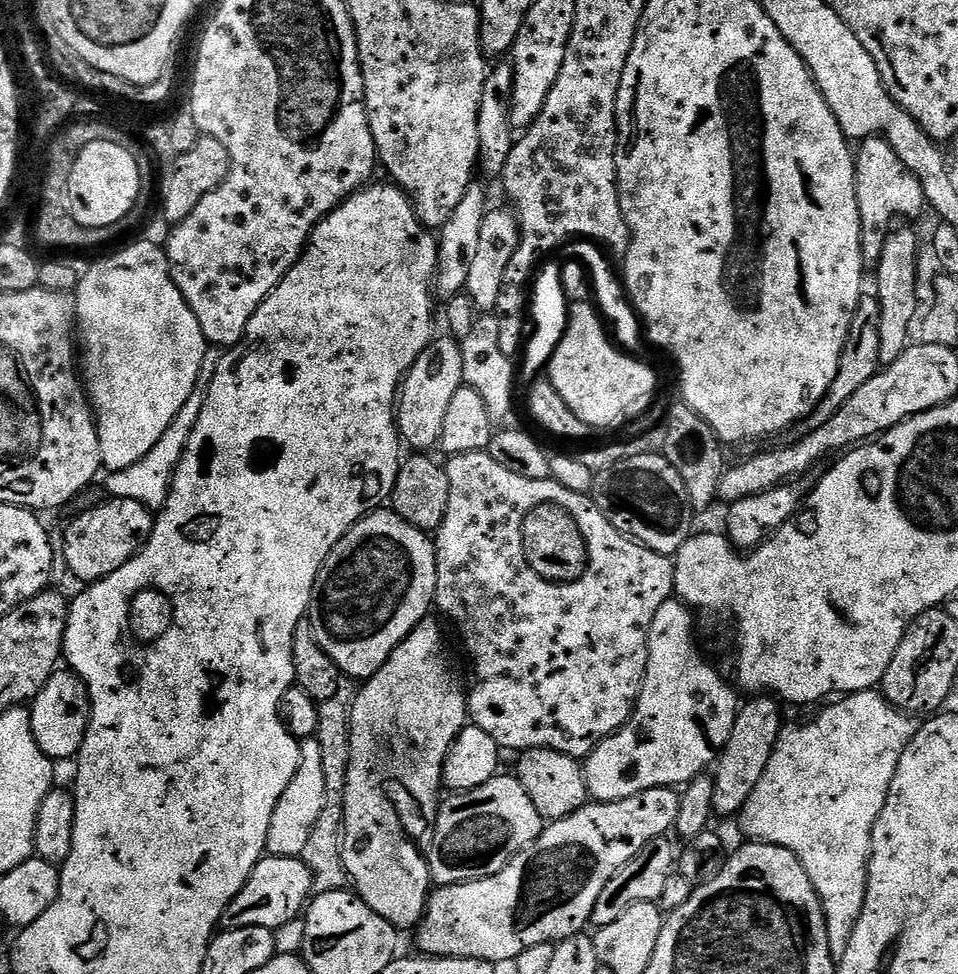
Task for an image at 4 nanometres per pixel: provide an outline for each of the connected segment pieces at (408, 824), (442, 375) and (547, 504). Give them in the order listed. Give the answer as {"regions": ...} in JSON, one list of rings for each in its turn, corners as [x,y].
{"regions":[[[[425,618],[405,640],[397,646],[394,654],[371,678],[363,681],[362,687],[356,693],[356,700],[352,704],[352,733],[350,734],[350,762],[346,774],[346,786],[344,787],[344,849],[342,850],[342,862],[348,871],[348,879],[354,885],[356,895],[361,896],[364,901],[372,907],[382,918],[386,918],[398,930],[415,929],[424,917],[424,908],[428,904],[428,897],[434,888],[432,871],[428,869],[427,855],[408,836],[429,835],[430,830],[436,825],[436,814],[440,811],[442,803],[442,781],[444,778],[444,759],[454,742],[454,738],[469,723],[468,697],[465,689],[460,689],[460,680],[452,673],[448,665],[448,648],[444,645],[444,632],[440,629],[439,619]]],[[[447,334],[437,335],[432,343],[418,354],[414,366],[406,373],[398,393],[396,409],[396,427],[401,441],[412,450],[432,450],[442,438],[442,422],[446,419],[446,410],[454,394],[465,387],[462,374],[462,350],[460,341]]],[[[561,499],[537,501],[522,522],[522,554],[526,554],[526,562],[530,562],[530,570],[534,570],[538,578],[544,578],[547,583],[553,584],[553,587],[568,588],[584,580],[584,576],[591,571],[590,557],[594,548],[592,533],[587,532],[585,528],[580,528],[580,523],[576,520],[576,513],[571,513],[567,505],[561,504]]]]}

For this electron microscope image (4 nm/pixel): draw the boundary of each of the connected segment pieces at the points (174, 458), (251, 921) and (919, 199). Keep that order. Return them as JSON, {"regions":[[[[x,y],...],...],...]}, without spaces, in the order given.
{"regions":[[[[209,347],[206,358],[202,362],[202,370],[198,374],[194,394],[190,394],[190,398],[186,398],[186,406],[182,406],[182,410],[178,410],[174,422],[170,422],[166,434],[162,434],[162,438],[152,447],[150,454],[146,454],[141,460],[134,462],[134,466],[130,466],[126,470],[111,473],[110,479],[116,483],[116,488],[120,491],[117,492],[119,499],[142,502],[147,508],[153,510],[164,507],[168,495],[172,492],[172,478],[176,475],[176,468],[180,465],[184,445],[190,442],[190,434],[198,422],[198,414],[202,414],[202,406],[206,395],[205,390],[210,386],[210,382],[214,382],[214,374],[220,365],[221,355],[222,352],[219,347]]],[[[269,856],[254,866],[246,886],[238,890],[238,898],[230,902],[222,921],[225,929],[262,926],[278,929],[291,920],[297,919],[305,911],[314,892],[314,877],[303,859],[294,856]]],[[[871,136],[868,140],[859,141],[854,152],[856,162],[856,193],[858,194],[858,212],[862,222],[862,254],[865,265],[874,266],[882,258],[882,248],[886,246],[886,238],[898,222],[905,216],[905,221],[916,222],[923,212],[926,212],[924,188],[920,184],[920,178],[915,176],[909,168],[894,154],[890,142],[883,136]]]]}

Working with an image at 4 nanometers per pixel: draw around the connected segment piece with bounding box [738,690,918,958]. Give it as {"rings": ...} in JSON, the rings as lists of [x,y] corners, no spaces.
{"rings":[[[869,690],[867,692],[854,692],[829,703],[817,714],[816,720],[808,720],[805,724],[785,723],[780,730],[780,737],[776,743],[774,754],[766,766],[766,774],[758,778],[758,786],[754,786],[754,794],[746,798],[746,806],[738,814],[740,828],[745,832],[747,839],[761,844],[777,844],[790,850],[802,862],[806,874],[810,874],[810,882],[814,882],[814,890],[818,890],[818,898],[824,907],[824,917],[828,927],[828,941],[833,957],[839,958],[846,954],[846,946],[850,942],[850,934],[862,914],[862,906],[866,902],[868,889],[868,859],[872,857],[872,831],[874,822],[878,822],[878,814],[882,814],[882,806],[886,806],[886,798],[890,790],[890,782],[894,782],[894,774],[898,770],[898,762],[906,750],[906,746],[914,738],[918,724],[909,713],[900,712],[884,697],[883,691]]]}

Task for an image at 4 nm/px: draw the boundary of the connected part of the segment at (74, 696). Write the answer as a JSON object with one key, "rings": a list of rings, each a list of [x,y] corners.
{"rings":[[[71,670],[53,672],[43,690],[31,701],[30,711],[34,738],[53,762],[71,761],[80,755],[80,747],[92,720],[92,699],[88,693],[88,685],[81,676]]]}

